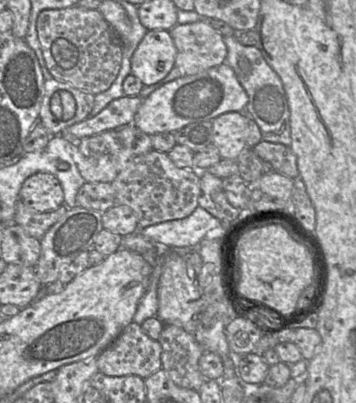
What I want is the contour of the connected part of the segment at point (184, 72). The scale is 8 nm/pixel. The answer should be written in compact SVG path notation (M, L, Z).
M210 21L176 24L169 30L177 49L175 67L181 77L195 75L226 62L227 46Z

